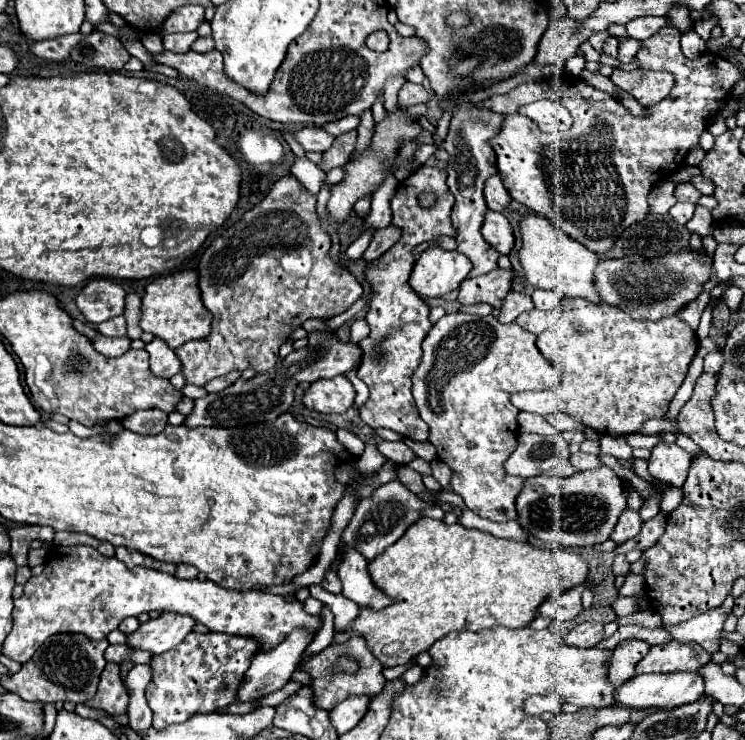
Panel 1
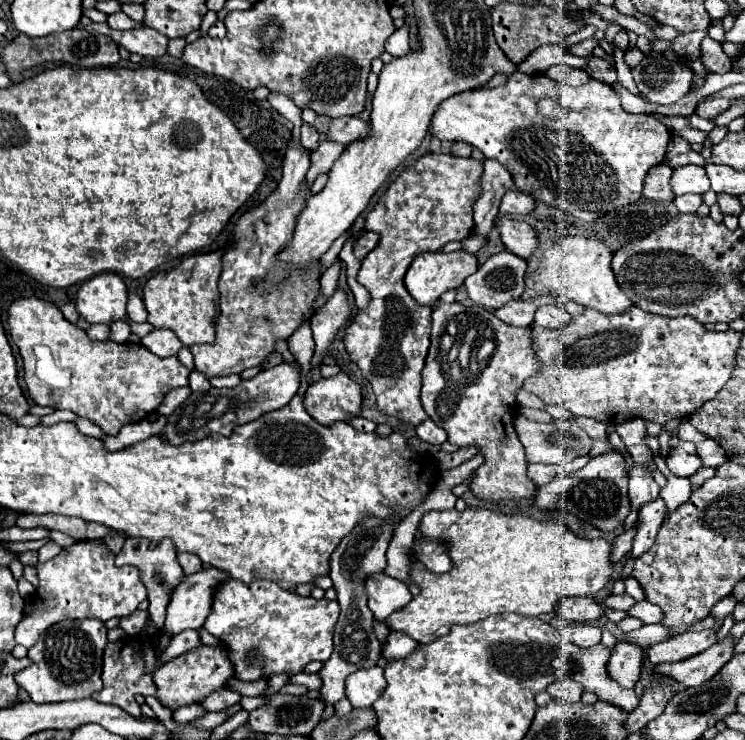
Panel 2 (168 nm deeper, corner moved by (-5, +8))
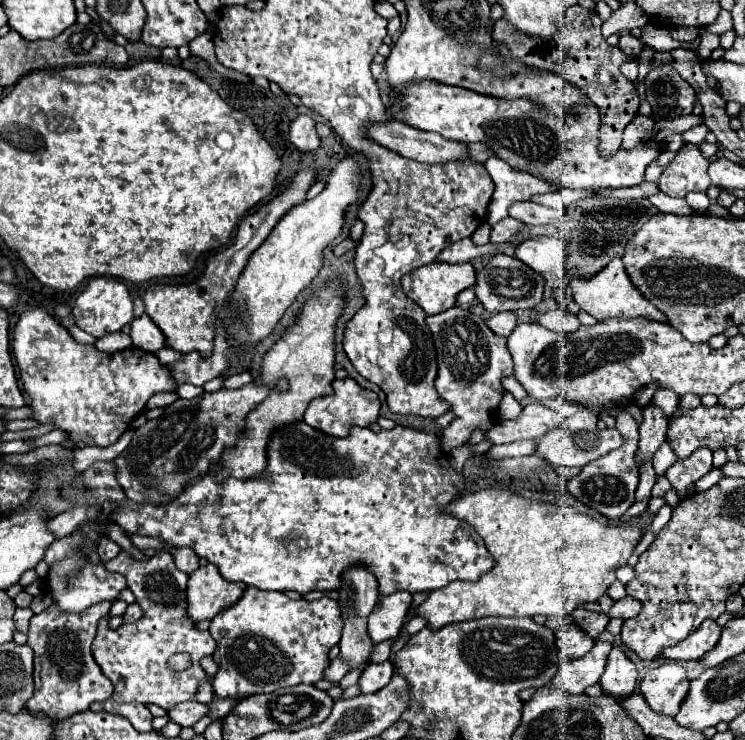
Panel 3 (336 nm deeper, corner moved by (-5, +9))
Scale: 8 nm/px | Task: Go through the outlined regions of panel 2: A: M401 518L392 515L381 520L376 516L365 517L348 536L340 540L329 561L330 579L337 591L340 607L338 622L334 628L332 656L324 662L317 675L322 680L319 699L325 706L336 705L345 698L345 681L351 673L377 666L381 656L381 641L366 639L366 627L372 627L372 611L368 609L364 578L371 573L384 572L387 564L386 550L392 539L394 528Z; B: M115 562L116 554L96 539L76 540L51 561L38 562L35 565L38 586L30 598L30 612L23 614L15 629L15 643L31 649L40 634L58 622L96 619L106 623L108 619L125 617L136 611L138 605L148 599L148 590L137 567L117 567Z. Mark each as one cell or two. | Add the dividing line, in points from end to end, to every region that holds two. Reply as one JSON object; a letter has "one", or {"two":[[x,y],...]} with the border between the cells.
{"A":"one","B":"one"}

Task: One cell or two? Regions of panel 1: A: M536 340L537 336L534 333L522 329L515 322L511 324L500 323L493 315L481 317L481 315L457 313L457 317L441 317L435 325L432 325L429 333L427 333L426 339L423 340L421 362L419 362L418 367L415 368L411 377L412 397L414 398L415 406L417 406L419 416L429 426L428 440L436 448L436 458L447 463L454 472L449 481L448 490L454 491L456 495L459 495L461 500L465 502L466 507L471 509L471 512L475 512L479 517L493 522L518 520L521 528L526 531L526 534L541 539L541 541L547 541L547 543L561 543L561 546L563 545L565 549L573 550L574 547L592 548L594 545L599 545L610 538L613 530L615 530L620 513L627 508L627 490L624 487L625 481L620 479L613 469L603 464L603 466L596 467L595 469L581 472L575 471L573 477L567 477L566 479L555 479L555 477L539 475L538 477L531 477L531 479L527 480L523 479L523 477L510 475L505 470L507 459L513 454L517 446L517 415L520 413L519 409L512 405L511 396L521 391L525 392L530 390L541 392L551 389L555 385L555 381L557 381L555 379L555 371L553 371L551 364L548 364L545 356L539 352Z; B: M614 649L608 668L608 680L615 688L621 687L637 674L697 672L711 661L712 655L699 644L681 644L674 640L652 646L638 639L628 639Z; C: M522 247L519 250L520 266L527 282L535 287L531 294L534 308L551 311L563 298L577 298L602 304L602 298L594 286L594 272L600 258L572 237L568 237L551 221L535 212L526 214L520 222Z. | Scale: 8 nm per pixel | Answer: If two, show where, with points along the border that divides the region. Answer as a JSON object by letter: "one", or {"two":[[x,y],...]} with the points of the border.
{"A":{"two":[[525,479],[515,499],[518,519]]},"B":{"two":[[652,646],[636,663],[635,671],[637,673]]},"C":{"two":[[535,290],[542,288],[556,291],[564,297]]}}

